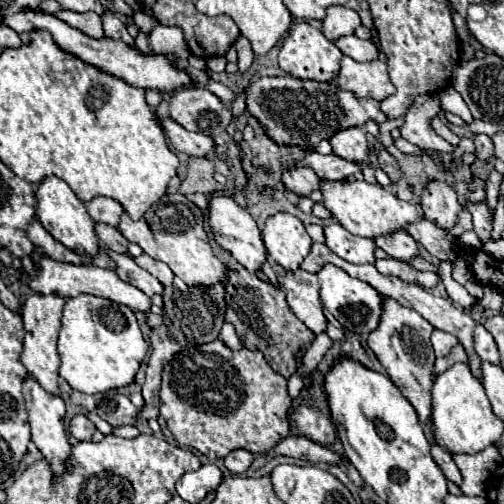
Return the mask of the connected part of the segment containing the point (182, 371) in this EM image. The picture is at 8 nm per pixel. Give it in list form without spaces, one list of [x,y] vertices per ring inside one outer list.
[[[222,340],[178,352],[174,360],[164,366],[160,402],[160,416],[166,420],[176,442],[198,450],[210,460],[224,458],[234,448],[246,448],[254,454],[268,454],[280,438],[290,434],[288,412],[292,408],[292,398],[288,394],[288,380],[270,368],[260,350],[242,348],[234,352]]]

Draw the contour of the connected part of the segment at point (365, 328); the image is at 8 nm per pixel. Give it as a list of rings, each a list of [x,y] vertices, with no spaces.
[[[324,264],[318,272],[318,280],[320,280],[322,304],[342,324],[342,328],[356,332],[360,336],[368,336],[370,332],[374,332],[378,328],[384,298],[376,288],[372,288],[368,282],[362,282],[358,278],[348,276],[342,268],[338,268],[334,264]]]

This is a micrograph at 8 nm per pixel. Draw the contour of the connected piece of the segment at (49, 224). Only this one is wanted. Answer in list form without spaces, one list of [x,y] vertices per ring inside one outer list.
[[[46,176],[36,188],[36,200],[38,200],[36,216],[38,216],[40,224],[58,242],[62,242],[64,246],[68,246],[70,250],[74,250],[78,254],[90,254],[90,256],[98,254],[98,238],[94,232],[94,222],[92,222],[92,218],[88,218],[88,212],[84,210],[82,200],[76,198],[72,188],[64,180],[60,180],[58,176]]]

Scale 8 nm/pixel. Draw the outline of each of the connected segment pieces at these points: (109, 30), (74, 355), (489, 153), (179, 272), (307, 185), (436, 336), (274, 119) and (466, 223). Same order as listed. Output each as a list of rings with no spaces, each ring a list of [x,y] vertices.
[[[104,10],[104,14],[102,14],[102,24],[104,24],[104,34],[108,36],[108,38],[114,38],[114,40],[122,40],[122,42],[126,42],[126,44],[134,44],[134,38],[128,34],[128,30],[126,30],[126,24],[118,18],[118,14],[116,12],[112,12],[112,10]]]
[[[80,294],[64,304],[62,328],[58,336],[58,374],[78,392],[98,394],[130,384],[146,356],[148,344],[140,332],[132,310],[122,312],[106,298]]]
[[[478,134],[474,140],[476,140],[476,152],[474,152],[476,160],[480,160],[480,162],[488,162],[488,160],[494,156],[494,146],[492,146],[490,136],[486,136],[486,134]]]
[[[178,192],[164,194],[148,212],[150,216],[142,216],[140,220],[132,220],[126,212],[122,214],[118,230],[128,242],[138,244],[148,256],[164,262],[188,286],[212,286],[216,282],[226,280],[226,266],[212,254],[204,230],[204,216],[194,202],[190,202],[184,194]]]
[[[292,166],[292,168],[282,170],[282,182],[288,190],[296,192],[298,196],[308,196],[310,192],[318,188],[320,178],[308,166]]]
[[[434,330],[432,332],[432,346],[434,346],[436,356],[446,356],[456,342],[458,342],[456,336],[452,336],[452,334],[444,332],[444,330]]]
[[[292,76],[284,78],[260,78],[246,90],[248,112],[254,114],[266,128],[268,136],[278,144],[300,144],[310,150],[320,140],[330,138],[342,128],[364,126],[368,120],[386,122],[386,114],[380,110],[376,100],[360,100],[352,92],[340,90],[328,82],[298,80]]]
[[[462,208],[460,210],[460,214],[458,214],[458,222],[454,224],[454,228],[448,228],[448,230],[444,230],[448,236],[452,236],[452,238],[460,238],[464,232],[468,232],[468,230],[472,230],[474,226],[472,226],[472,214],[468,214],[468,210],[466,208]]]

